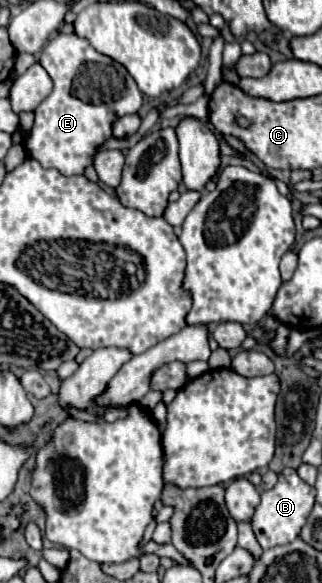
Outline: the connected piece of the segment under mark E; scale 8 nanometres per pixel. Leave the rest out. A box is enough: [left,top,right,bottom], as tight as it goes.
[25,34,141,176]

